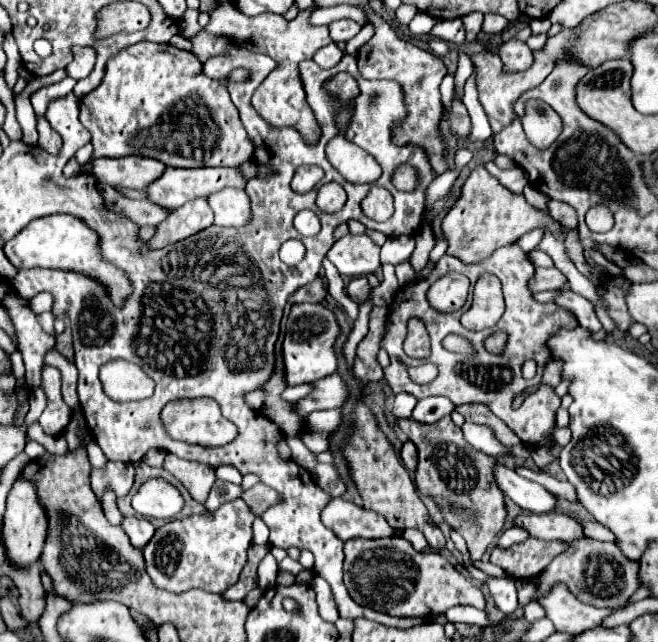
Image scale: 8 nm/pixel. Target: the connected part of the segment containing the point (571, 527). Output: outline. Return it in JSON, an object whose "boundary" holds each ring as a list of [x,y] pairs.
{"boundary":[[[548,512],[548,514],[520,514],[514,520],[514,526],[524,528],[532,538],[540,540],[560,540],[572,542],[582,536],[582,526],[568,518],[566,514]]]}

